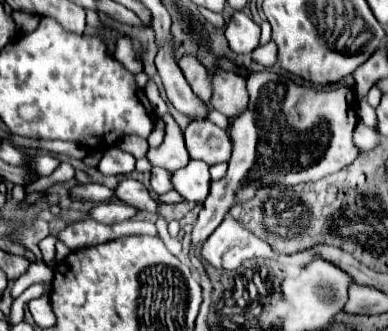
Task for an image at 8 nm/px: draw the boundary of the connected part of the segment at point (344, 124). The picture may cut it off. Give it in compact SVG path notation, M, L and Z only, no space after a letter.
M267 70L249 76L247 88L251 104L231 126L233 156L229 160L229 170L225 178L211 184L211 192L193 228L193 248L213 234L231 206L253 200L261 186L315 182L343 170L361 154L361 148L353 142L353 130L359 122L355 94L351 94L349 86L339 86L315 90L301 84L299 78Z

